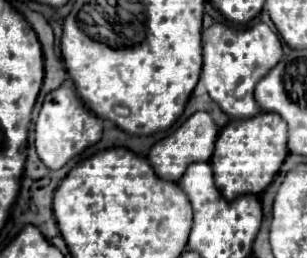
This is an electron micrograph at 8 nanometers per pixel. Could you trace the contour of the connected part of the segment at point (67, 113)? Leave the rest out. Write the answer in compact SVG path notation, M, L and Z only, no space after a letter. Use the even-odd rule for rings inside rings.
M61 85L59 89L53 89L39 111L37 123L35 123L35 147L39 159L49 167L49 169L61 169L71 157L79 155L83 149L89 145L97 143L101 139L101 129L103 123L95 115L91 115L85 105L81 103L79 107L79 97L71 85Z

